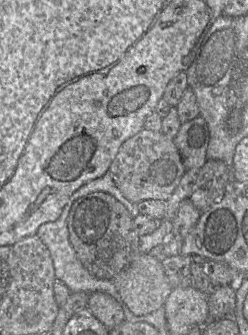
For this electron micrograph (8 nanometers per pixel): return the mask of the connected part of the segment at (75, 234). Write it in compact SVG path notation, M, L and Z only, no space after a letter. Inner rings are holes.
M92 192L73 203L67 219L69 240L79 260L92 275L113 280L140 254L140 236L134 230L133 219L126 207L106 192Z

